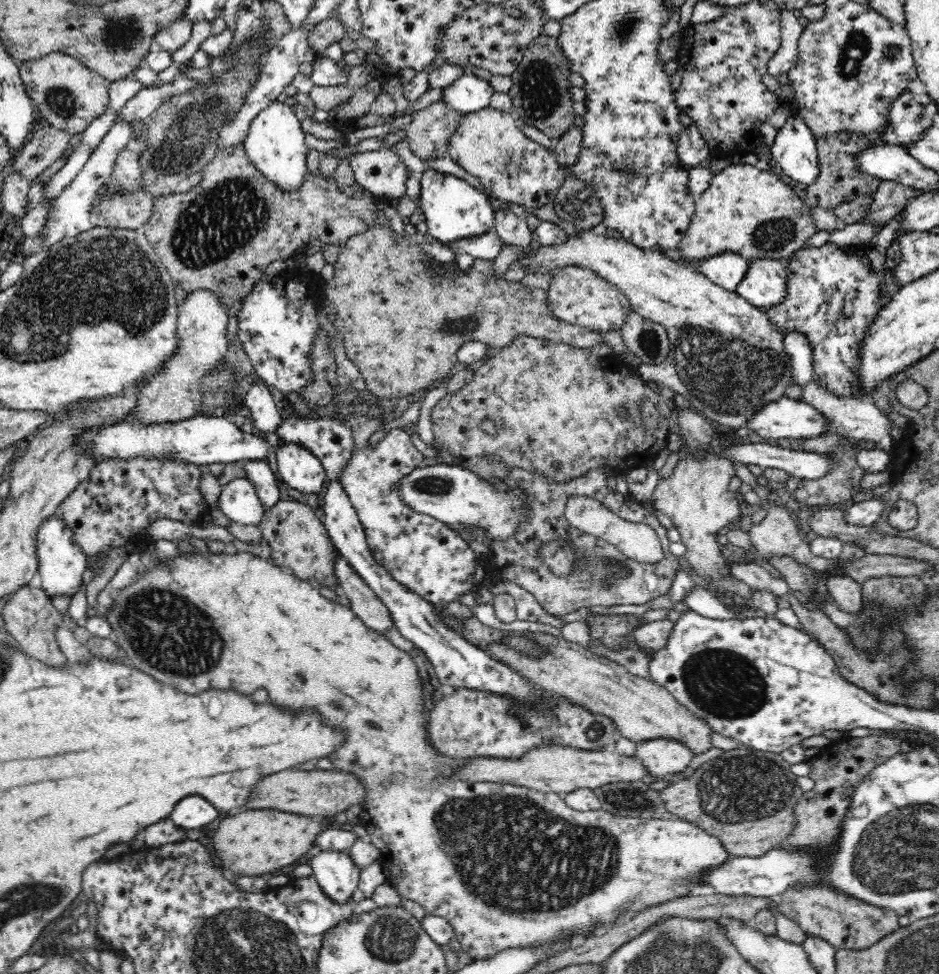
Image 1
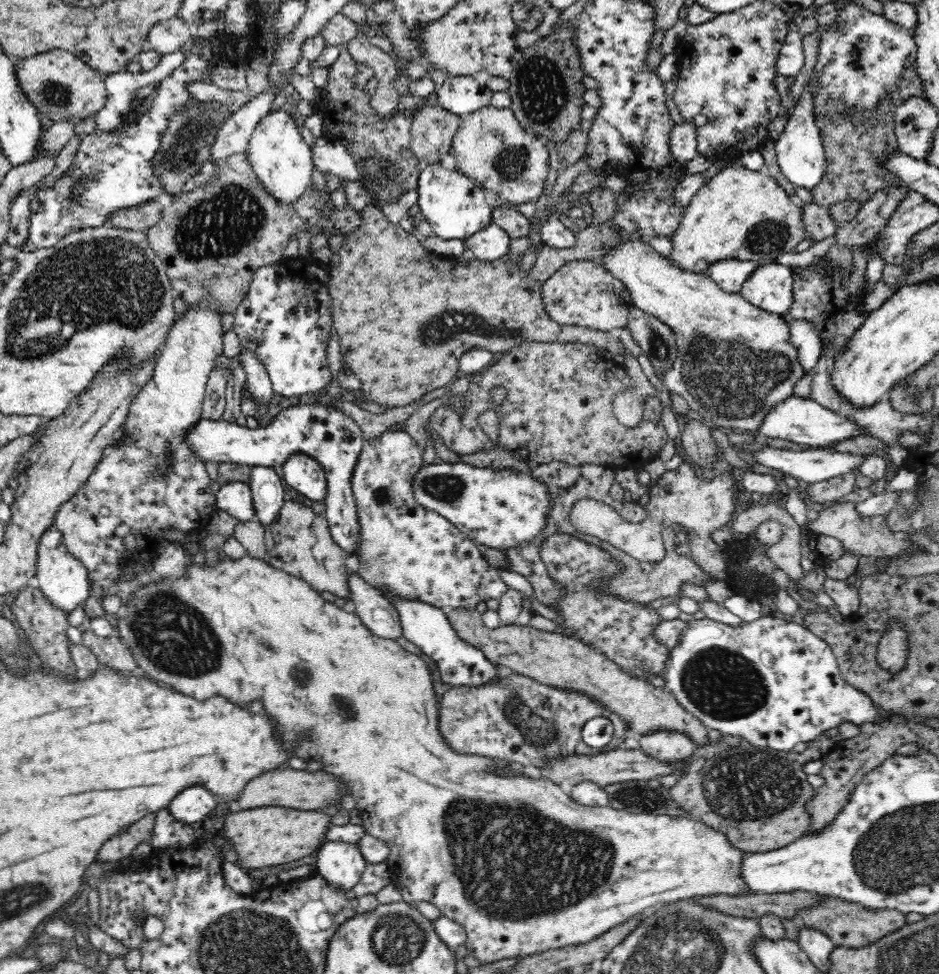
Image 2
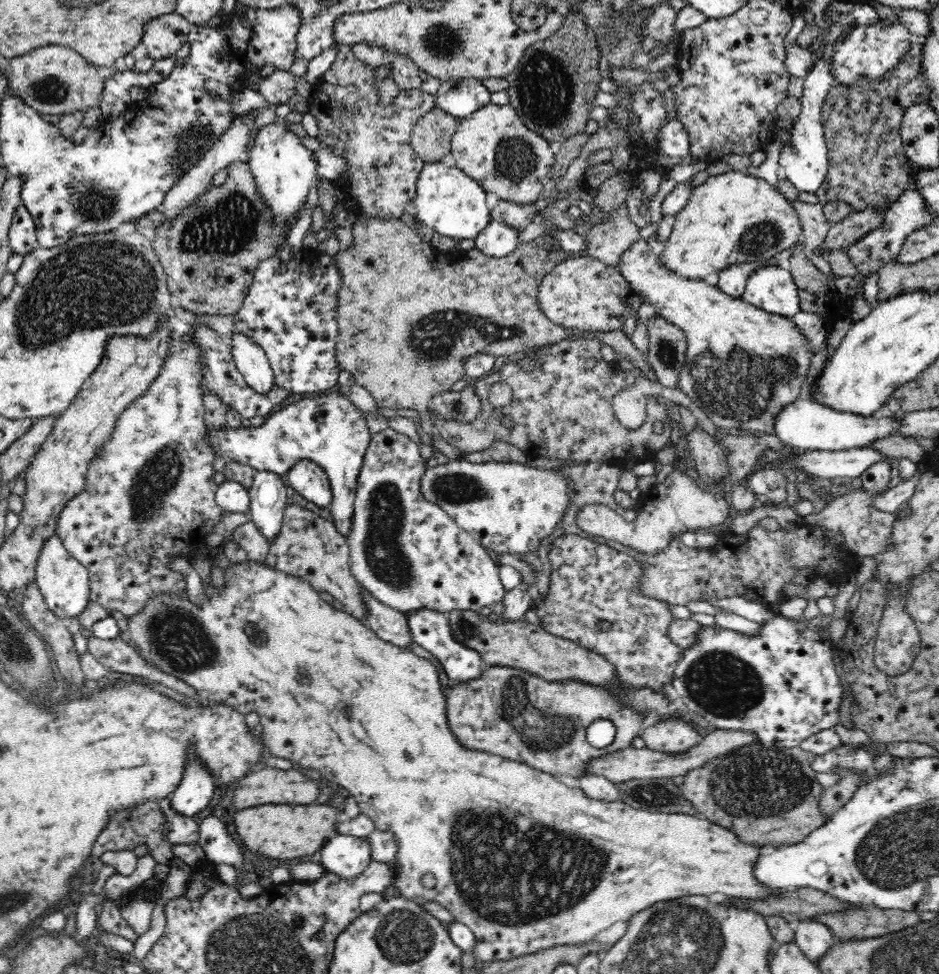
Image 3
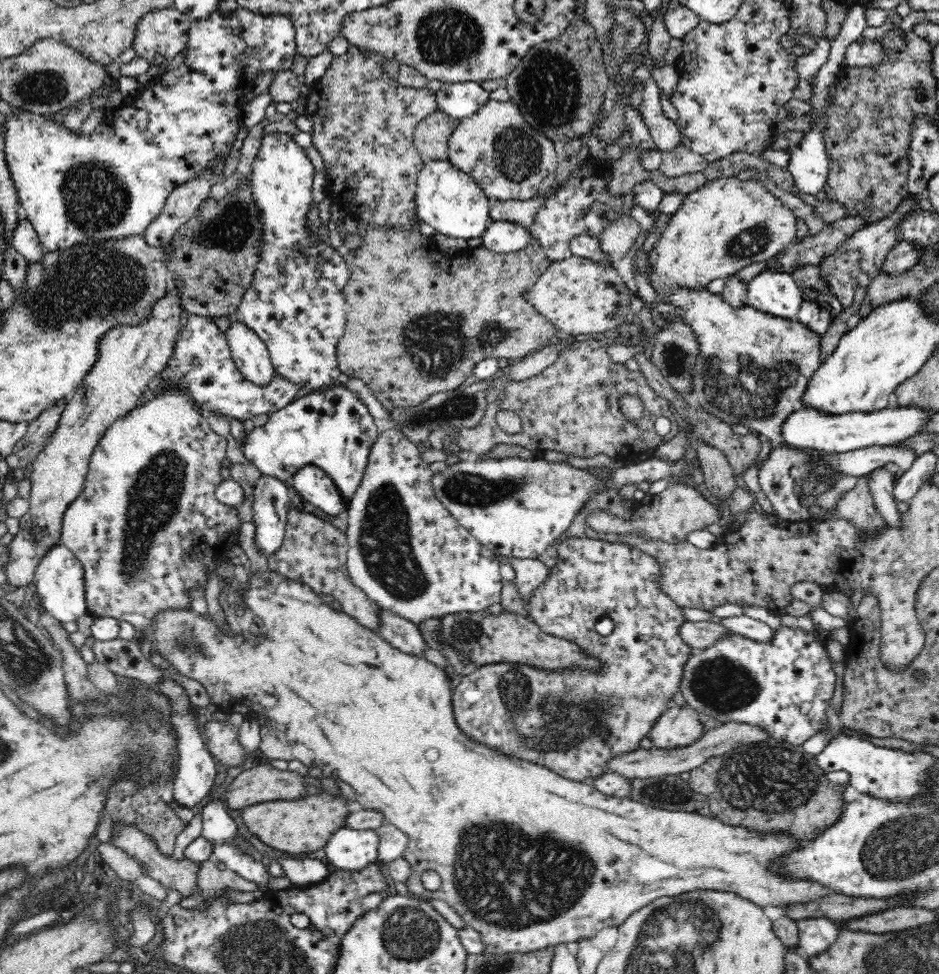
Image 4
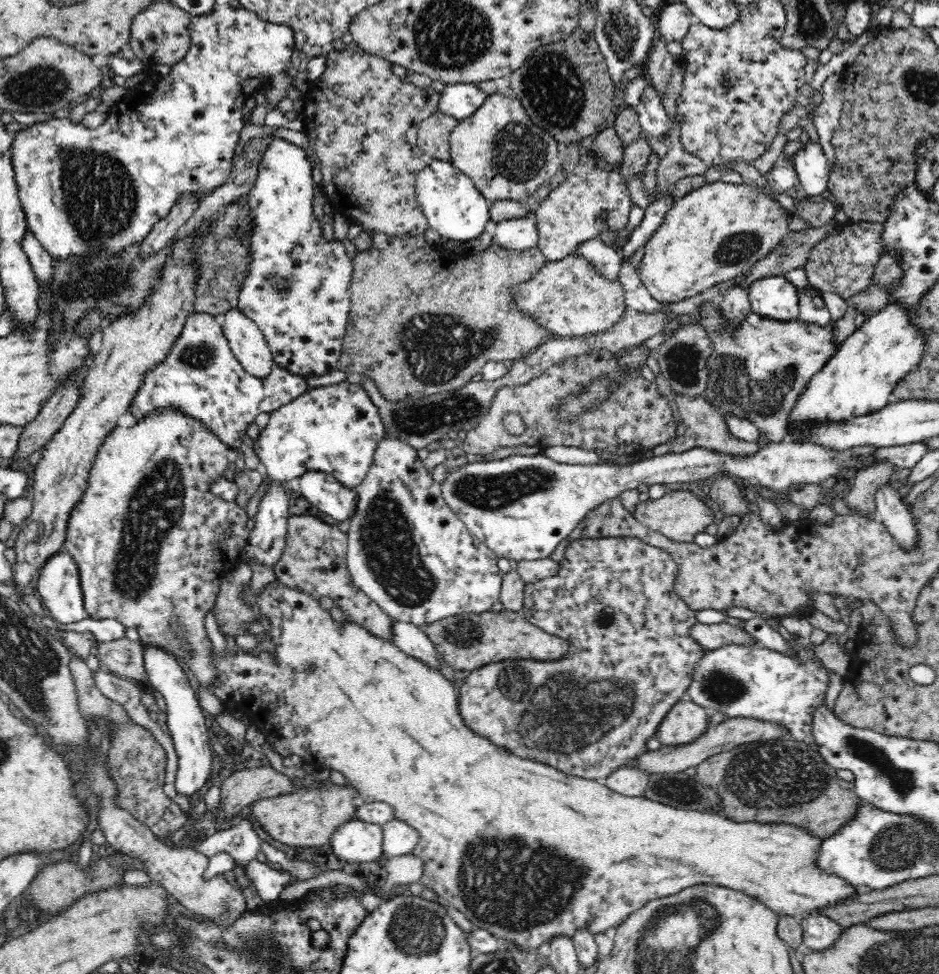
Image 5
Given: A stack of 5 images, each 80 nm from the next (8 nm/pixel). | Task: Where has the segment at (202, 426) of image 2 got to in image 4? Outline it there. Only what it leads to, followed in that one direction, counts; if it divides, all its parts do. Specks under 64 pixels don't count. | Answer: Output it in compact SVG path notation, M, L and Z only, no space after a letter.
M336 384L312 391L312 393L292 401L288 406L273 412L263 426L254 427L252 431L246 432L242 444L239 445L247 458L246 462L256 466L262 475L266 474L282 481L290 478L302 466L320 467L333 480L343 499L348 503L360 486L367 467L370 449L378 435L374 417L370 415L364 403L346 386Z

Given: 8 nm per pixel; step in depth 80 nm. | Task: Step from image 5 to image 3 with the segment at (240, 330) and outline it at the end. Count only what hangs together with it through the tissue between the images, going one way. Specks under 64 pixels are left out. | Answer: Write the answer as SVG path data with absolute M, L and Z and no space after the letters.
M239 332L233 334L231 353L245 382L256 392L267 394L275 385L275 377L268 357L257 342Z

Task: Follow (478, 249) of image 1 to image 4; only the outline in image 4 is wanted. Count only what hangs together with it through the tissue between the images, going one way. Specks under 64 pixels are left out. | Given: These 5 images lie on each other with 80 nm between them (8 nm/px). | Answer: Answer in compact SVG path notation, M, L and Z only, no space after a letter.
M494 221L483 233L481 247L506 254L518 252L532 242L529 229L515 222Z

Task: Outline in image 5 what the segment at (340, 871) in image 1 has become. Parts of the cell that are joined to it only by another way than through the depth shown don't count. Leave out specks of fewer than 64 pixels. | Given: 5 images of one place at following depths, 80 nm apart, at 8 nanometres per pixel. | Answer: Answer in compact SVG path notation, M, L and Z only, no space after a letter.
M357 818L339 826L331 836L332 853L340 858L341 862L359 864L382 859L383 830L380 824L362 822Z

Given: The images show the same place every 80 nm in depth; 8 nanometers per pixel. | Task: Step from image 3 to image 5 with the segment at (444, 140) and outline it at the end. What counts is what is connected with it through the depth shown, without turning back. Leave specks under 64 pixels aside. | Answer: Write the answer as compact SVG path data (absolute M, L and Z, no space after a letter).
M441 111L424 119L417 131L417 147L431 160L451 161L451 133L459 120Z

